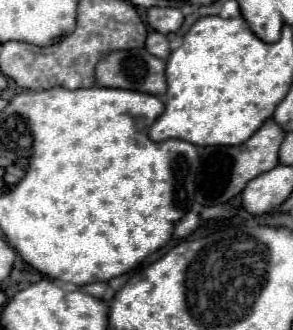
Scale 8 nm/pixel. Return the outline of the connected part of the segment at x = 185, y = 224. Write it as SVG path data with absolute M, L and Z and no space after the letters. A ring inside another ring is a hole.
M190 210L190 212L174 226L174 236L176 236L178 240L184 240L184 238L190 236L198 226L200 226L200 216Z

